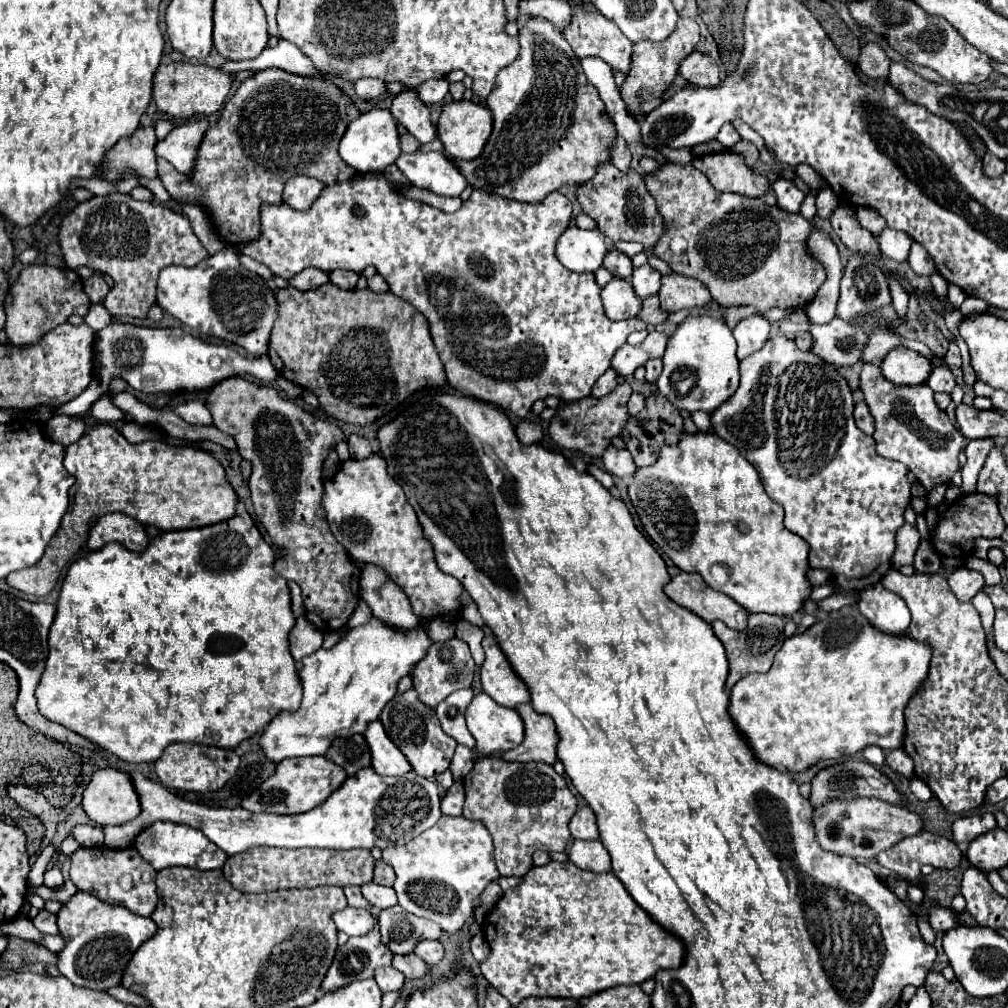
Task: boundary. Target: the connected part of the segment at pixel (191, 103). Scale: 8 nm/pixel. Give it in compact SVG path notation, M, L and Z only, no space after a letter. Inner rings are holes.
M173 62L167 66L159 66L153 78L153 100L161 112L165 112L173 120L189 120L197 114L209 116L221 112L225 98L231 90L231 76L221 72L219 68L191 64L191 62Z

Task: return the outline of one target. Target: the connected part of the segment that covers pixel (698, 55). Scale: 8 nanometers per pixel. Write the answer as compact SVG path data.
M697 50L681 62L679 74L691 84L717 84L719 80L719 68L713 58Z

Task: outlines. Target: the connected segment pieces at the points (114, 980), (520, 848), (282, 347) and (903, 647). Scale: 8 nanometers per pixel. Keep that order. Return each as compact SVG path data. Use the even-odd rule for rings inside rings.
M77 892L67 904L63 904L57 914L57 926L61 938L67 942L65 948L57 954L57 968L61 976L65 976L75 986L101 992L121 986L131 956L157 930L151 918L131 914L121 906L111 906L85 892Z
M481 758L475 762L473 770L463 780L465 786L465 806L463 816L481 820L493 836L495 846L495 862L501 876L525 876L531 868L529 856L535 850L545 852L563 852L569 842L569 818L577 810L577 800L569 790L563 776L559 776L553 766L541 762L507 762L503 758Z
M331 282L313 292L299 292L291 286L273 290L277 300L277 320L269 338L269 358L279 376L311 390L321 404L321 410L349 424L369 424L401 404L409 394L445 382L443 364L431 340L429 322L409 302L391 292L343 290Z
M845 606L845 608L837 610L837 612L831 612L825 620L813 624L803 634L795 634L795 636L787 638L783 642L781 650L775 654L773 666L771 666L771 670L767 674L749 674L749 676L741 678L731 690L729 716L731 716L733 724L737 726L737 730L741 732L741 736L745 738L745 742L749 744L749 748L755 752L755 756L757 756L757 760L761 764L767 764L771 768L789 770L791 774L805 772L805 770L809 770L811 766L815 766L815 764L819 764L823 760L853 756L855 752L861 752L867 746L879 746L883 750L897 750L897 748L903 746L903 738L905 738L903 710L905 710L911 694L915 694L917 688L921 686L921 682L925 680L925 674L927 674L927 668L929 668L929 658L931 658L929 646L925 646L923 642L913 642L913 638L909 638L909 636L881 634L879 630L873 630L873 626L869 626L869 622L865 622L865 618L857 610L857 606Z

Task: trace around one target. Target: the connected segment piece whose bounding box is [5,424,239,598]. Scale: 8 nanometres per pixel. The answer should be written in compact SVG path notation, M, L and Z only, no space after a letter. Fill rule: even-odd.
M99 424L79 442L67 446L63 464L67 472L75 476L75 484L69 492L71 504L57 534L51 538L37 566L5 578L11 588L23 594L43 598L55 588L63 568L85 544L79 540L87 538L93 516L99 518L107 512L123 512L141 524L153 524L165 532L225 522L233 518L237 510L239 496L215 456L195 448L173 448L159 440L131 444L111 424Z

